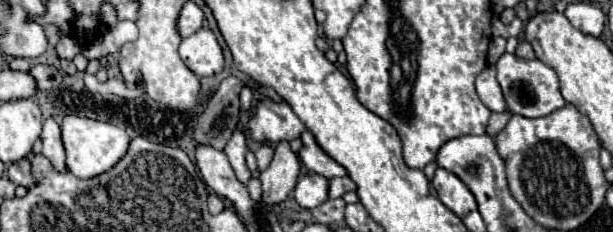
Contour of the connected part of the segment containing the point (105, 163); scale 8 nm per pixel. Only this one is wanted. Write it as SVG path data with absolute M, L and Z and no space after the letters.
M66 115L62 119L62 143L66 149L66 167L76 177L88 179L108 171L118 159L122 159L128 149L130 137L124 129L116 125L88 119L88 117L78 117L78 115Z

